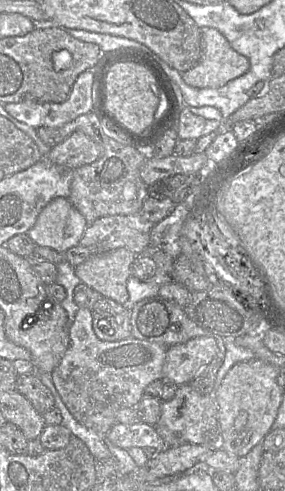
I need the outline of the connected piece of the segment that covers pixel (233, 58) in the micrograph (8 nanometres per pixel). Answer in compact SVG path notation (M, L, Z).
M201 28L202 51L199 62L182 73L184 82L194 88L217 88L245 74L249 59L236 52L217 29Z

